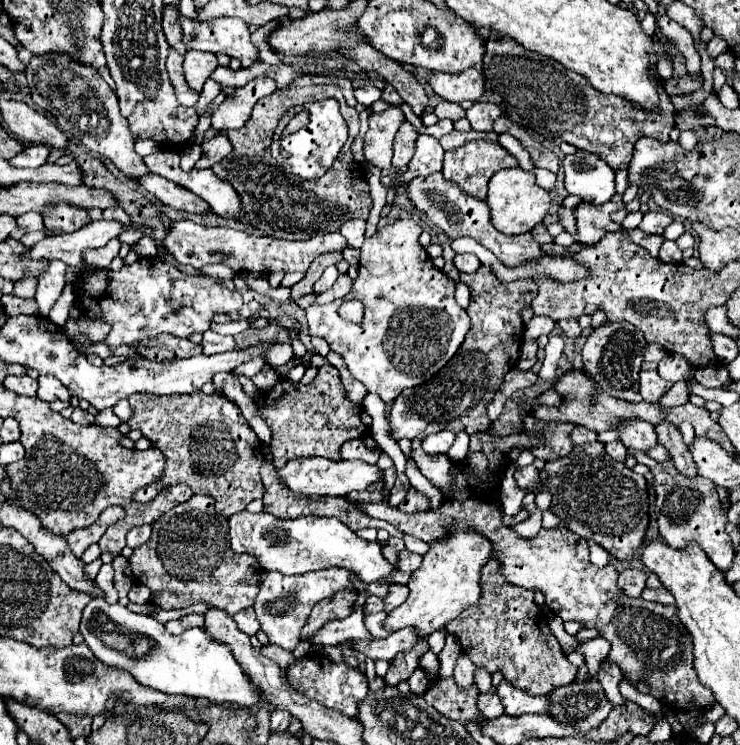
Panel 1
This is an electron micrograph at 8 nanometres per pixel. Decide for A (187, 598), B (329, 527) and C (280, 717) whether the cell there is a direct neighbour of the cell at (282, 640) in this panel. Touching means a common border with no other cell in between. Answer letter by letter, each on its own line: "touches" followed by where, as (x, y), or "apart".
A: touches (255, 596)
B: touches (312, 570)
C: apart

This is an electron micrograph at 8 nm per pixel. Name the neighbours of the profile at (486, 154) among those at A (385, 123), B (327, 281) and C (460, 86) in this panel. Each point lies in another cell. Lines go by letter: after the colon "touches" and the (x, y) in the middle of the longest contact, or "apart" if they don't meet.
A: apart
B: apart
C: apart

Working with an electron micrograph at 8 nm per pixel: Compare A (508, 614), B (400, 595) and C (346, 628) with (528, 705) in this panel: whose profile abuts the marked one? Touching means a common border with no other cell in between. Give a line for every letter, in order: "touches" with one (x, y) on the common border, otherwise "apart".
A: touches (523, 690)
B: apart
C: apart

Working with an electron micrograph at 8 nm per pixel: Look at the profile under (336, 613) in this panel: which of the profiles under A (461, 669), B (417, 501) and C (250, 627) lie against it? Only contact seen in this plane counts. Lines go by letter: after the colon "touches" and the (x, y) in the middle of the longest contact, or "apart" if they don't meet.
A: apart
B: apart
C: apart

